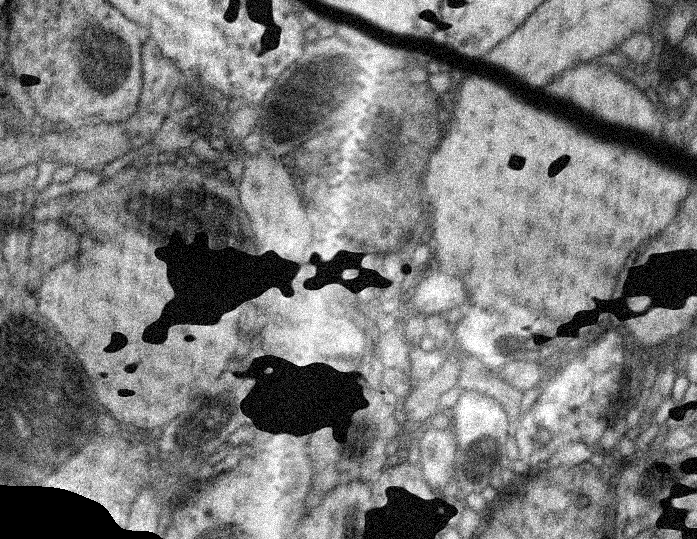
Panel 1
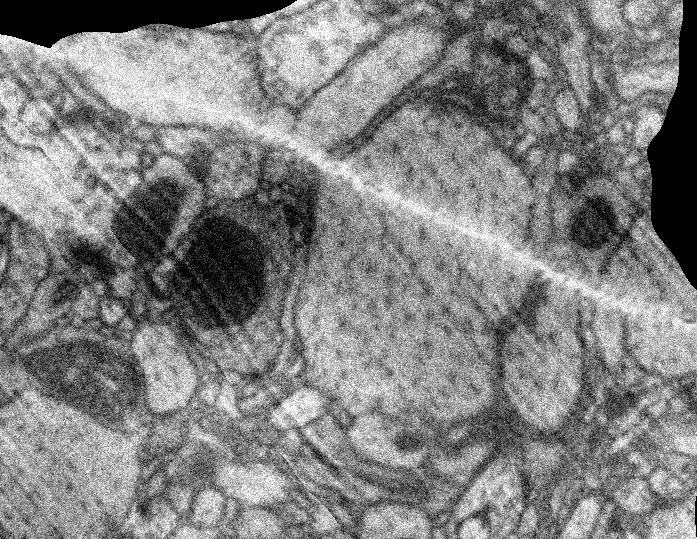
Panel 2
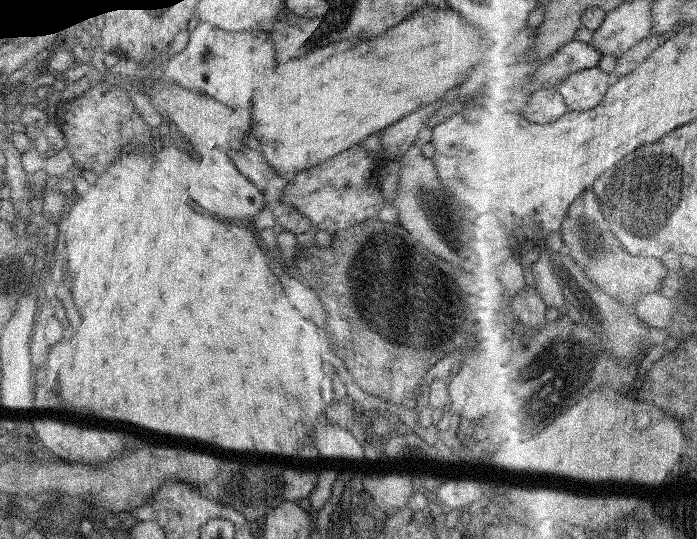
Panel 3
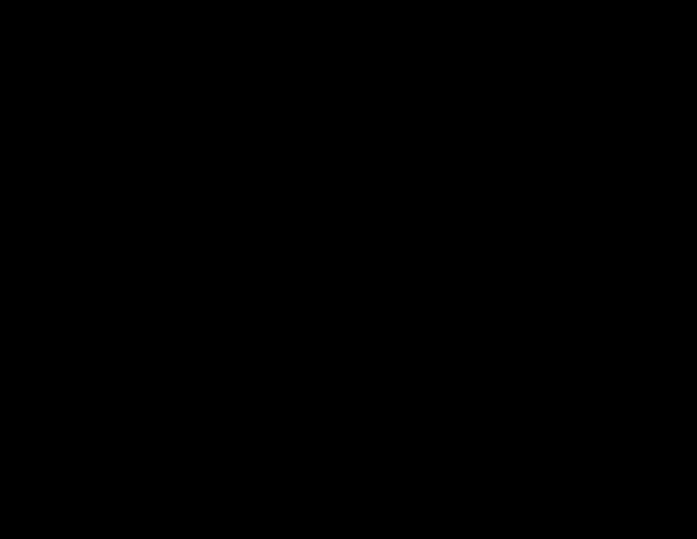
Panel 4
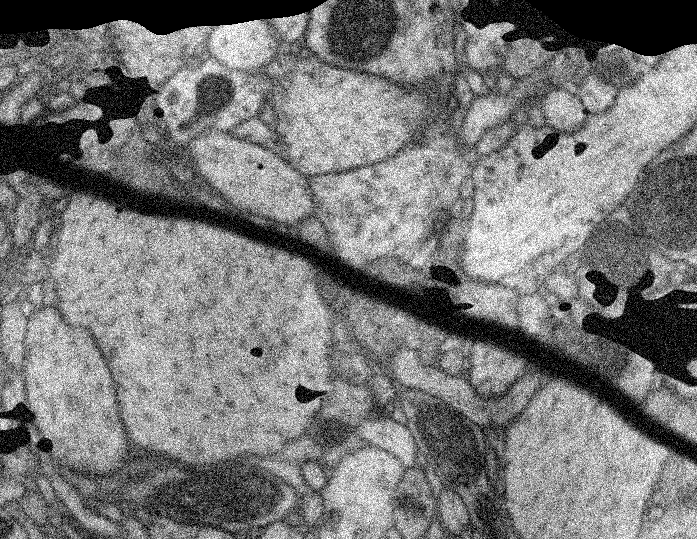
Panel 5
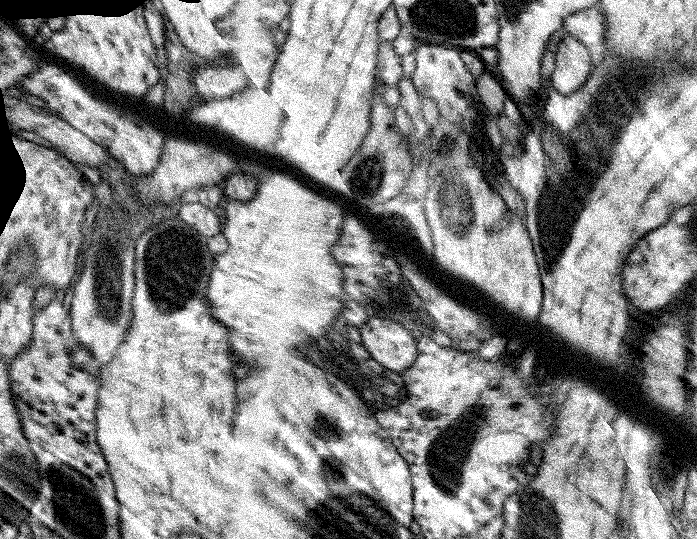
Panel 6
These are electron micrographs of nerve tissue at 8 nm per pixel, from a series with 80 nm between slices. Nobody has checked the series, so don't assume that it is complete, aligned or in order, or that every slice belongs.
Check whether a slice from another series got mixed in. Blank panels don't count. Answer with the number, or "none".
6

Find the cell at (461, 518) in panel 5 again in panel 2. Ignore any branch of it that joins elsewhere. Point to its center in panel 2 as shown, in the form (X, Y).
(208, 505)

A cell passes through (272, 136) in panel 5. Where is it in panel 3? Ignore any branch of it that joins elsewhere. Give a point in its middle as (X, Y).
(251, 166)

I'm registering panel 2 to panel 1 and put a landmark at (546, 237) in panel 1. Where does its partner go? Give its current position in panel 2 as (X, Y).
(407, 332)

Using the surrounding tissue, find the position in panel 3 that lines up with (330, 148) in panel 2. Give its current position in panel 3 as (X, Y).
(218, 206)

